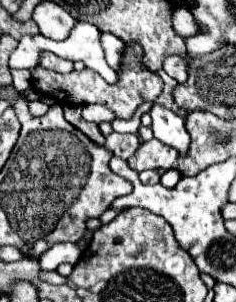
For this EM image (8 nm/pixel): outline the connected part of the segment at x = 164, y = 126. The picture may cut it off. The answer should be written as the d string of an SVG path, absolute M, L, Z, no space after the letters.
M154 105L150 109L150 115L152 115L154 137L158 141L162 141L164 145L174 147L180 157L186 155L190 149L190 135L186 131L184 119L178 117L176 113L172 113L170 109L160 107L160 105Z

